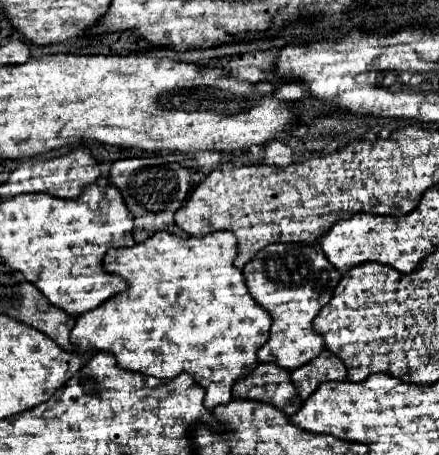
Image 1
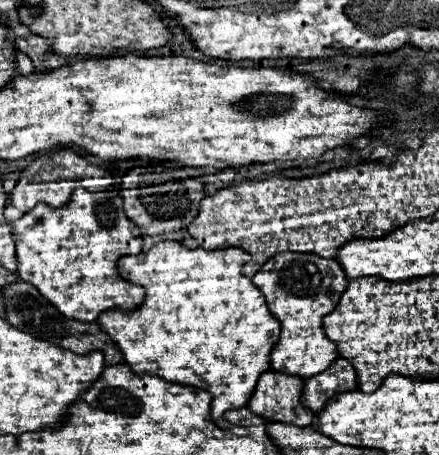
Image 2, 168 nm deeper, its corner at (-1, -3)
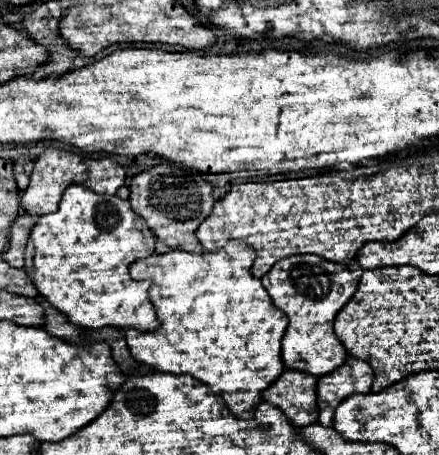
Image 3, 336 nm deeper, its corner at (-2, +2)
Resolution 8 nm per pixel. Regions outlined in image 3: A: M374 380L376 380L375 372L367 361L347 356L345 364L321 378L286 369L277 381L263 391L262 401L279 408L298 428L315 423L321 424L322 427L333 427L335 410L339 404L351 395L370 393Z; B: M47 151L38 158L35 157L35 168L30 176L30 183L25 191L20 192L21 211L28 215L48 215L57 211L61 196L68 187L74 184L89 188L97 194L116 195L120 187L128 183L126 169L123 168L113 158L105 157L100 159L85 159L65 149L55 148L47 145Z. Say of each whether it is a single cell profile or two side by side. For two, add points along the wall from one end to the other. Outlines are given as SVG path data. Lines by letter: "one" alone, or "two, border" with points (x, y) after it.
A: two, border (318, 378), (316, 384), (318, 422)
B: one

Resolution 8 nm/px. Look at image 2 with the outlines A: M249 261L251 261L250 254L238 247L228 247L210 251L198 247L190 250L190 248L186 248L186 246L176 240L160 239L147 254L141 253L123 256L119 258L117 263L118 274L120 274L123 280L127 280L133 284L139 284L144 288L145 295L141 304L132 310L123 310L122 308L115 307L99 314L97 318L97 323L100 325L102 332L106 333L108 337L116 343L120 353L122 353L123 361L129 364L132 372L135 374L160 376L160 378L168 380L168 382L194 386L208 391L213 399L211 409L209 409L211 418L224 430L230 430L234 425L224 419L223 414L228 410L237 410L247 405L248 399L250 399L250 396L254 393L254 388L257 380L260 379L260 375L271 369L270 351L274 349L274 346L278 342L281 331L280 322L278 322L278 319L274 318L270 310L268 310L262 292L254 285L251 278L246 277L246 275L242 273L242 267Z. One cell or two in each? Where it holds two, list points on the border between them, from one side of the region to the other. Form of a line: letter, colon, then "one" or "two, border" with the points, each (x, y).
A: one

